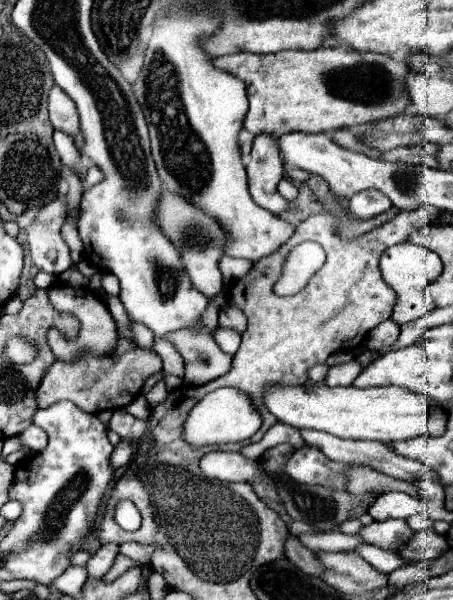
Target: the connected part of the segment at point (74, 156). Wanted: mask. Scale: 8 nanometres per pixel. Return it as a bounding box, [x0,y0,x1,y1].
[54,130,86,176]

